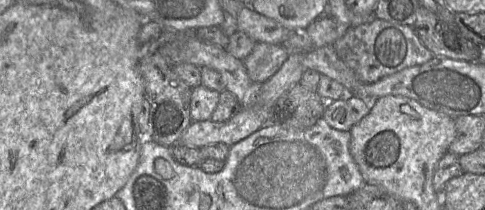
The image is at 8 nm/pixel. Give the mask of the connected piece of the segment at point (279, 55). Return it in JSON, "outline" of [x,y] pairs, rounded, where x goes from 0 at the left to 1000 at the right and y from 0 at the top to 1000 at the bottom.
{"outline":[[[528,205],[501,300],[513,371],[542,400],[579,324],[594,267],[581,210]]]}

